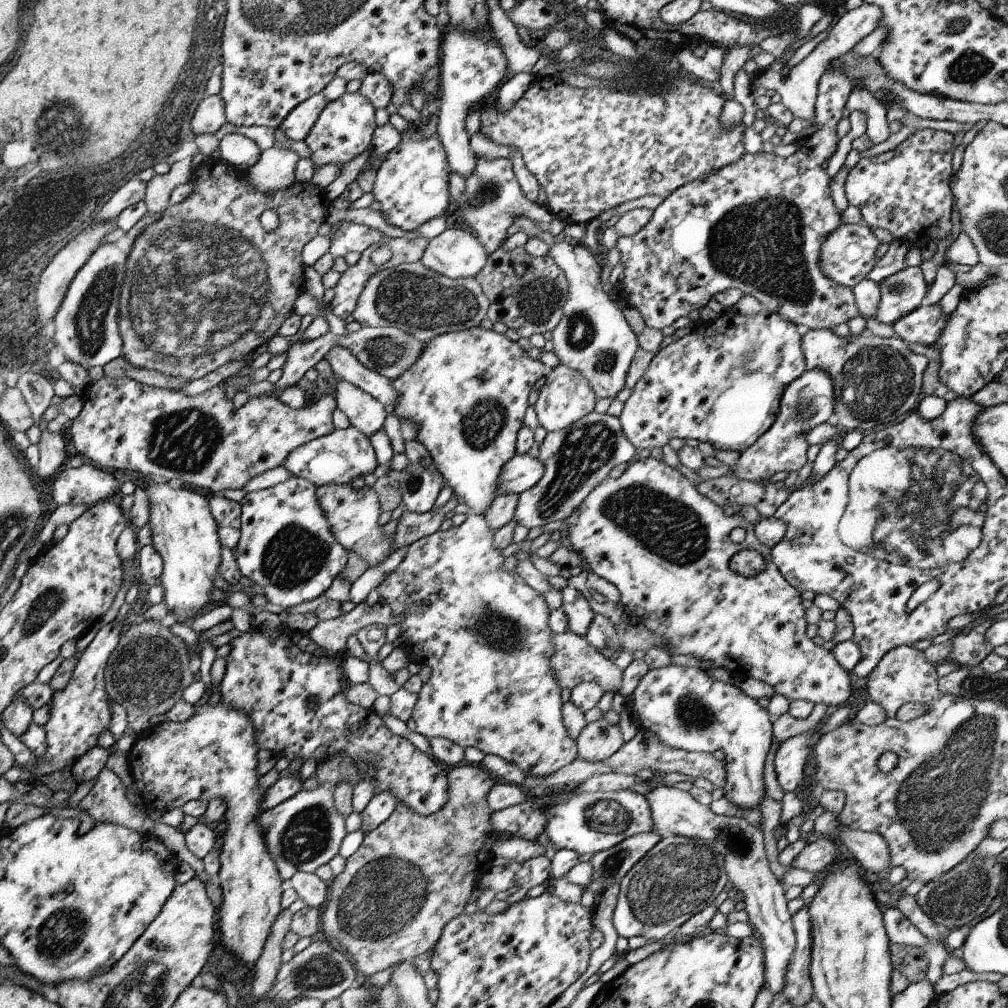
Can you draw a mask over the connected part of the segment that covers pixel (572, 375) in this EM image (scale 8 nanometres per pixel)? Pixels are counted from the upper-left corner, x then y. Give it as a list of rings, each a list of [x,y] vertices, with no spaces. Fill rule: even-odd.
[[[559,363],[548,374],[548,377],[543,379],[543,386],[539,390],[535,411],[540,426],[543,426],[547,432],[566,428],[573,422],[580,420],[580,417],[594,411],[594,405],[597,401],[595,392],[580,372]]]

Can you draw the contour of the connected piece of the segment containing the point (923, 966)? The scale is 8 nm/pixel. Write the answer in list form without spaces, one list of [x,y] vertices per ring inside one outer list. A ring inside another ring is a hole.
[[[890,943],[890,952],[893,968],[906,976],[908,982],[919,983],[926,978],[929,960],[922,949]]]

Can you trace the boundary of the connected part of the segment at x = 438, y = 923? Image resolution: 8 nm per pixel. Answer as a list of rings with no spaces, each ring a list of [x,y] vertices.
[[[465,761],[449,767],[447,777],[448,800],[438,812],[423,817],[398,803],[378,828],[365,834],[361,846],[346,859],[344,870],[330,886],[330,898],[321,915],[320,931],[336,940],[340,948],[347,948],[363,979],[433,949],[442,929],[465,910],[468,897],[482,883],[482,876],[494,866],[492,847],[500,836],[489,823],[493,810],[487,803],[487,794],[496,780],[480,764]]]

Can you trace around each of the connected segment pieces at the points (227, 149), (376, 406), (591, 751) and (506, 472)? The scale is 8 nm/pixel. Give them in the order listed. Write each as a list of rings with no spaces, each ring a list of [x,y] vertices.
[[[240,133],[225,135],[219,142],[219,148],[220,160],[240,172],[254,166],[261,157],[260,147]]]
[[[338,379],[336,387],[336,402],[337,406],[350,421],[350,424],[359,429],[369,439],[373,434],[376,434],[384,426],[384,420],[386,418],[386,408],[379,401],[376,400],[371,394],[368,394],[365,390],[346,382],[344,379]]]
[[[616,714],[602,716],[597,721],[587,723],[576,740],[578,757],[595,763],[612,756],[625,742],[619,726],[611,726],[606,720]]]
[[[514,455],[500,471],[496,483],[498,495],[519,495],[532,488],[543,475],[543,464],[537,458],[526,455]]]

